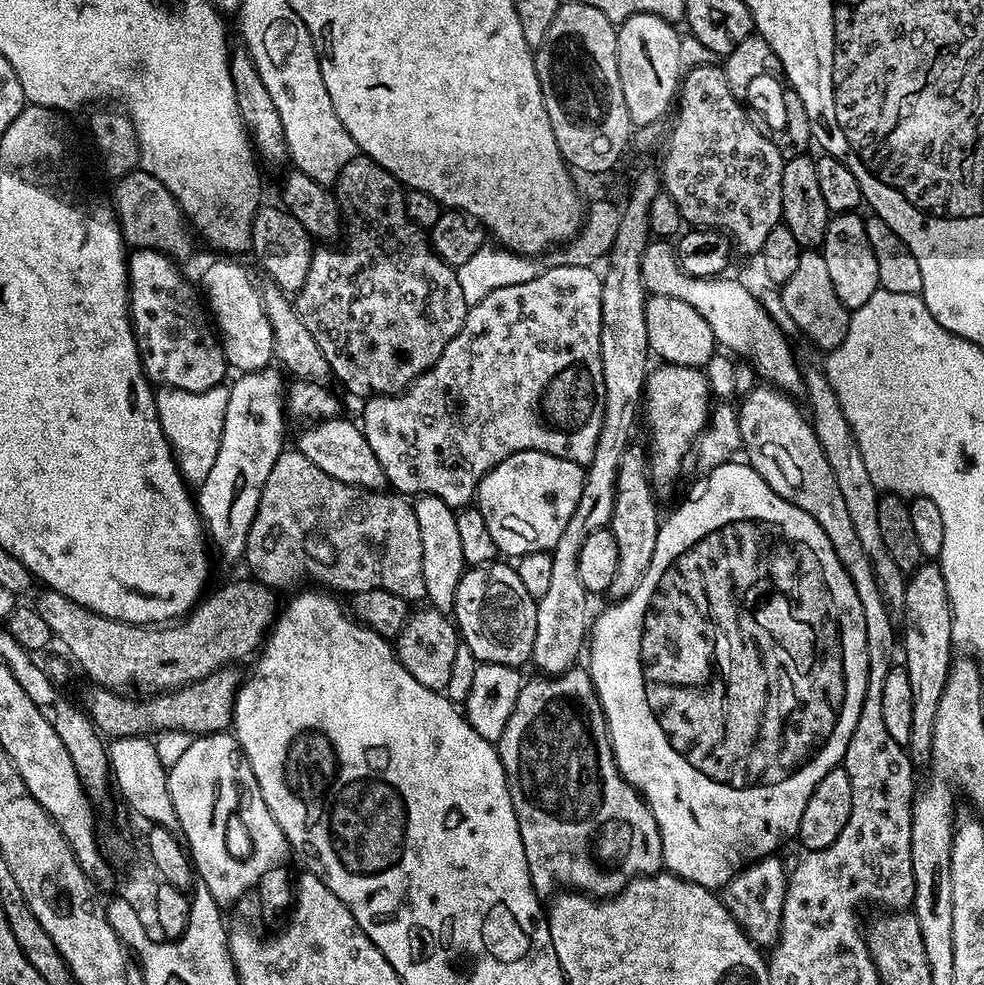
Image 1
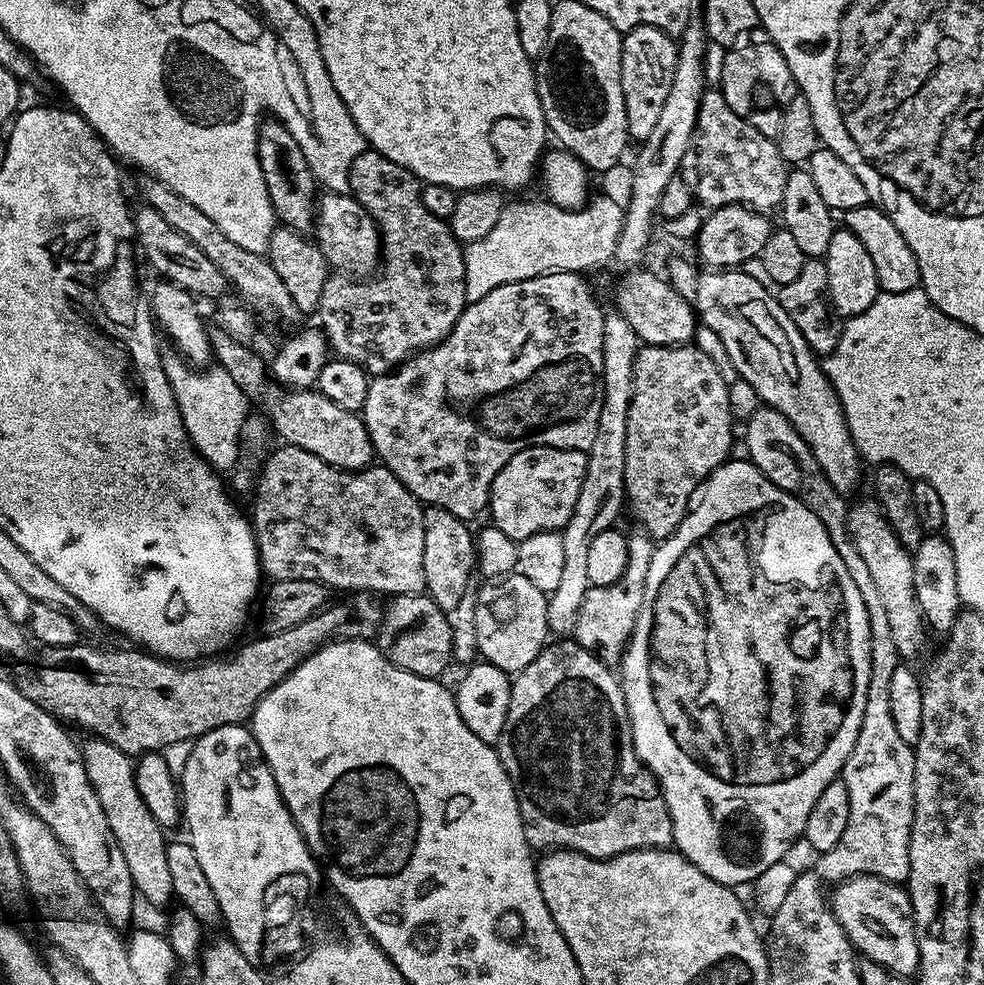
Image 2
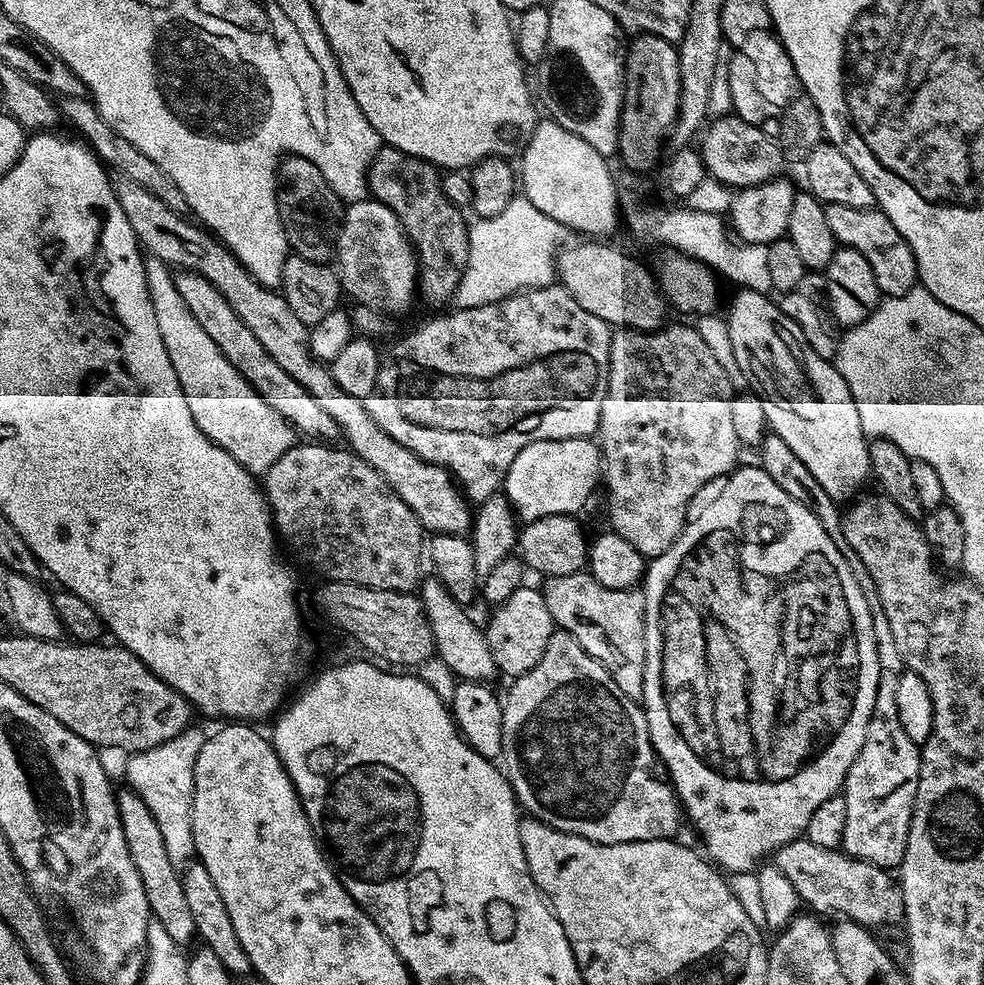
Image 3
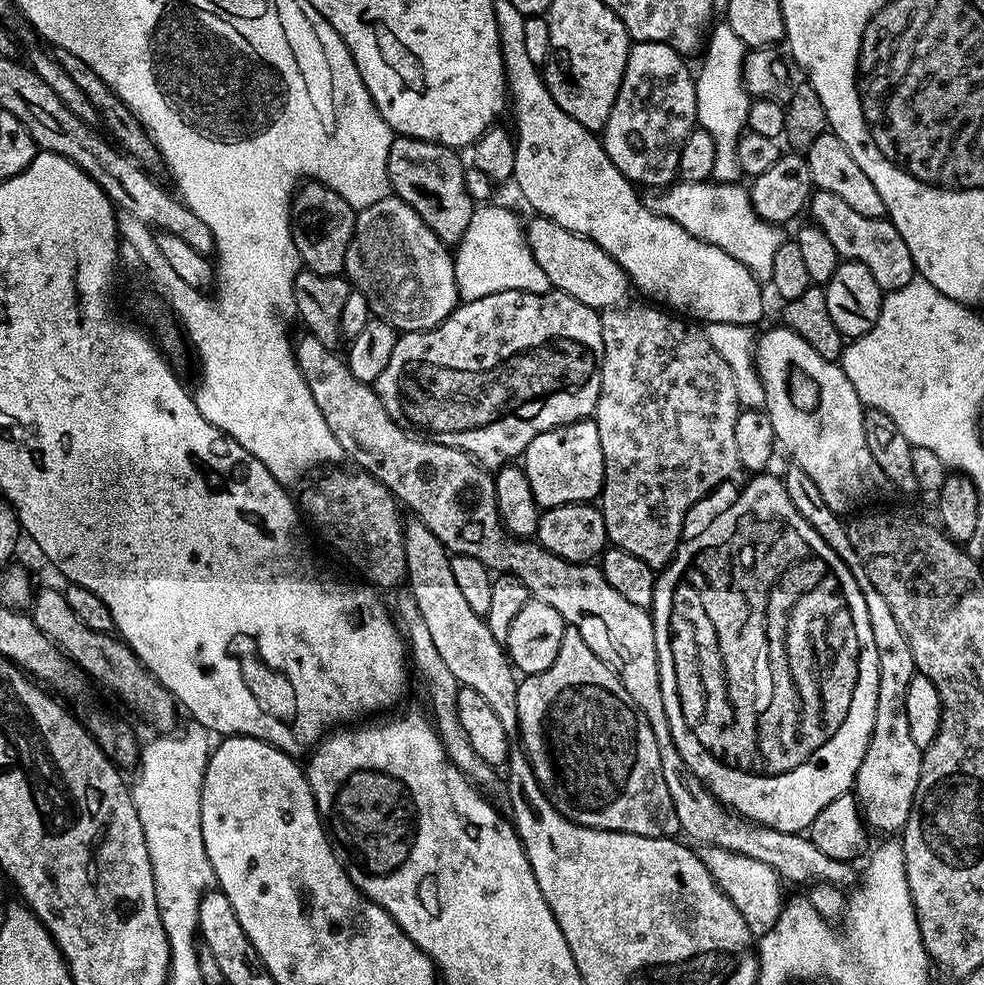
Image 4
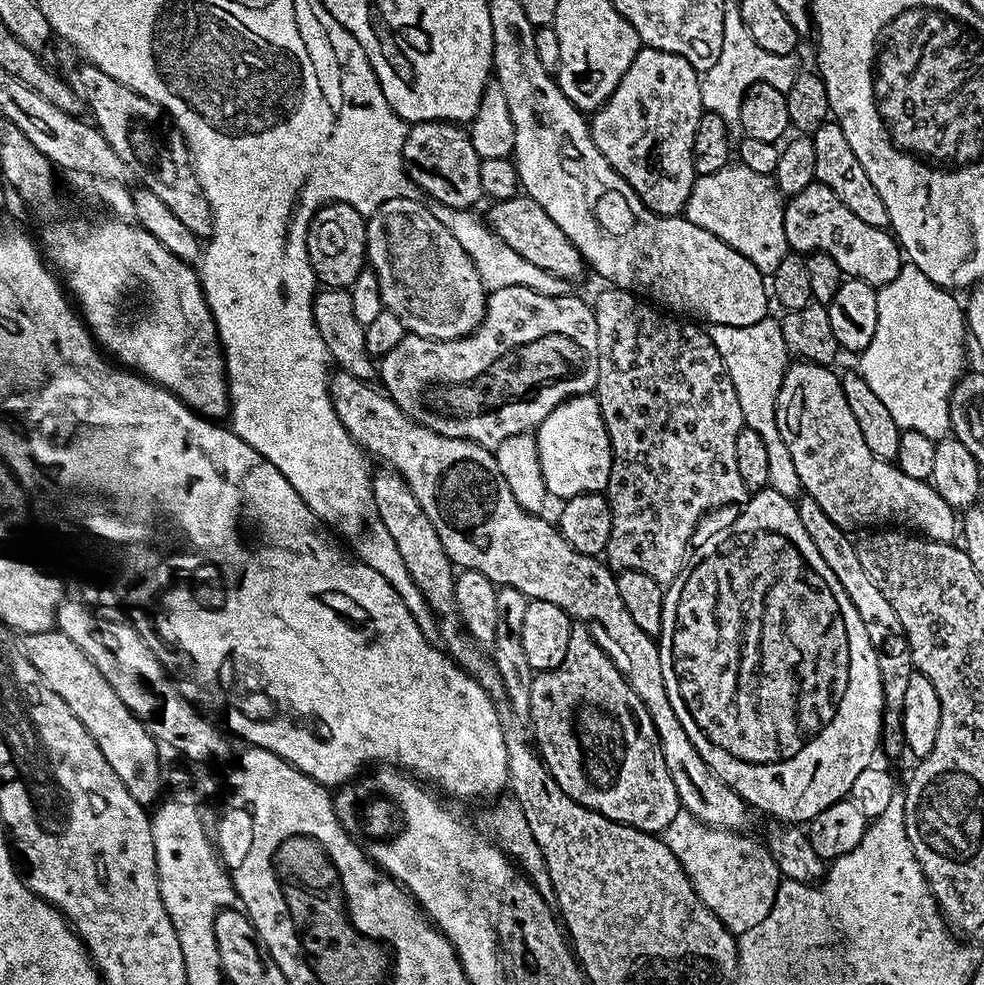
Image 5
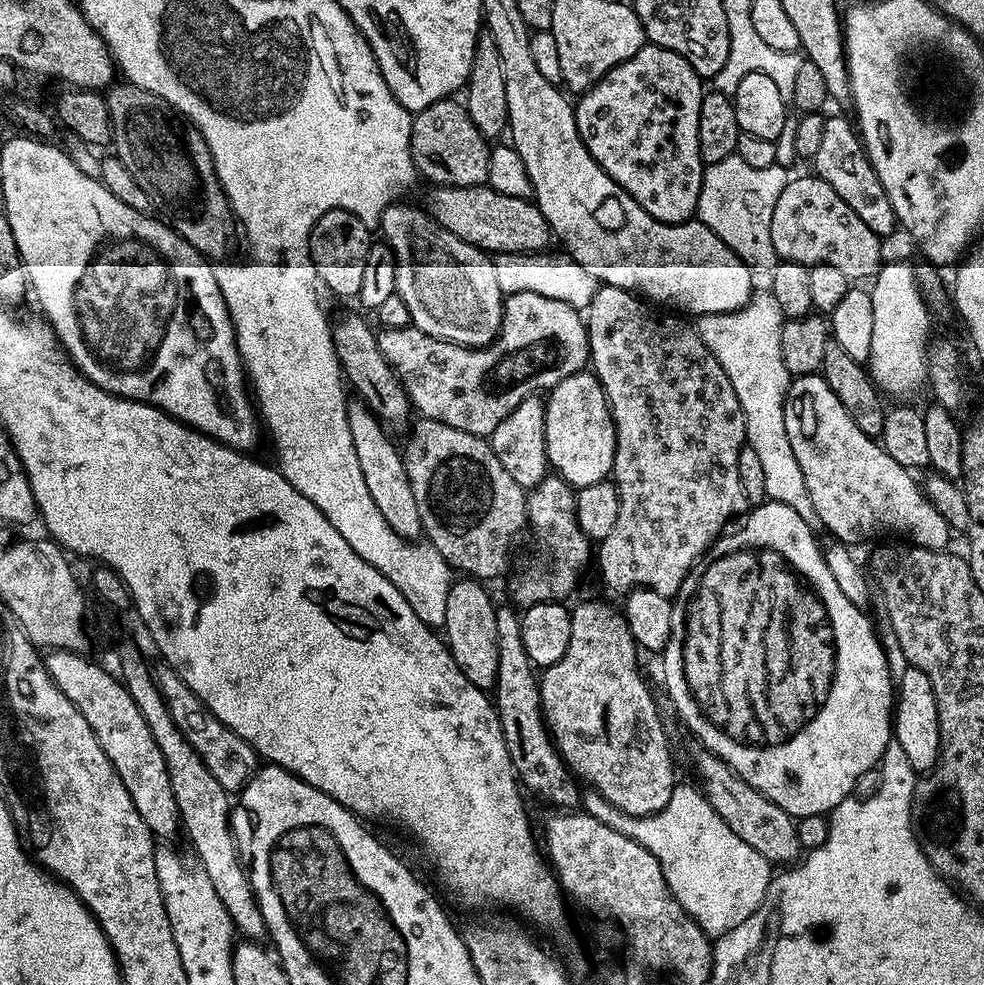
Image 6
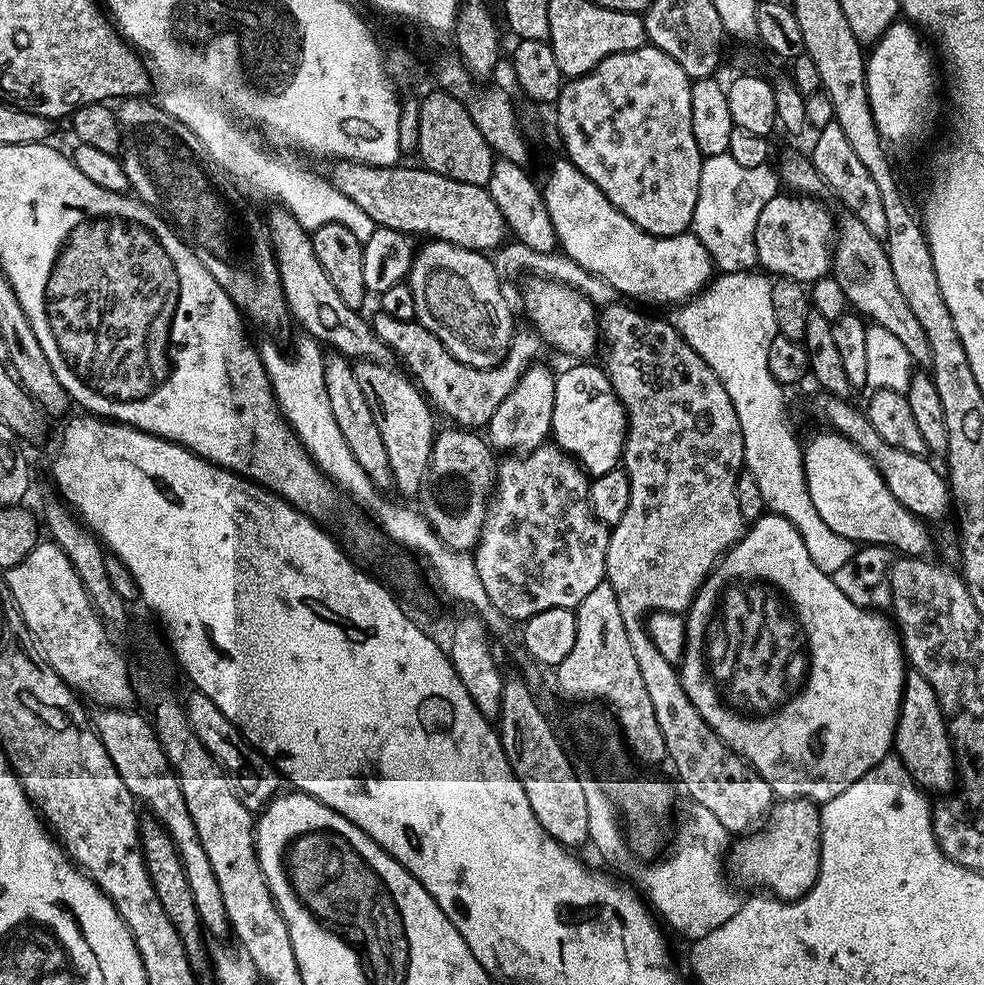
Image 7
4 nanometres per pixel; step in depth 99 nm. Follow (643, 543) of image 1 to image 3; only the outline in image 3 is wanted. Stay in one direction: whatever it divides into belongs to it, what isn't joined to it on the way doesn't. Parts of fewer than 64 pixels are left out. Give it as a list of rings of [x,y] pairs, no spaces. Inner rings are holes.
[[[581,570],[572,576],[550,576],[543,581],[544,601],[557,629],[569,632],[618,682],[618,690],[626,698],[640,702],[646,685],[644,671],[648,642],[644,637],[644,594],[636,588],[610,590]]]

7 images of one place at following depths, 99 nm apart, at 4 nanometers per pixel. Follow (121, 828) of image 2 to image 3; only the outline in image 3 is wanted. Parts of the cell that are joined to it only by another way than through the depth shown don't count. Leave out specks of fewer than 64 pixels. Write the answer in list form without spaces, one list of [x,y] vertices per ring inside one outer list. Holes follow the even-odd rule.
[[[123,791],[116,792],[122,834],[126,834],[126,846],[130,850],[130,858],[134,866],[138,866],[138,878],[142,878],[142,890],[146,890],[146,902],[151,919],[159,928],[166,930],[170,938],[174,938],[180,949],[187,949],[197,939],[197,935],[194,918],[186,906],[186,894],[182,894],[181,873],[178,870],[176,872],[174,861],[166,854],[162,832],[158,830],[158,822],[154,822],[154,814],[150,814],[146,802],[142,802],[137,792]]]

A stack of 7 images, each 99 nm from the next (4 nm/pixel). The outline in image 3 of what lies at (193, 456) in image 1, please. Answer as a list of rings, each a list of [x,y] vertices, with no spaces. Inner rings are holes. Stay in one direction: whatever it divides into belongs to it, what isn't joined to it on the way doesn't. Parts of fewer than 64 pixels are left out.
[[[175,294],[153,295],[152,305],[166,354],[170,354],[174,374],[178,374],[178,382],[186,394],[186,406],[190,406],[198,430],[213,444],[222,446],[247,472],[263,477],[286,450],[296,445],[296,429],[252,389],[248,379],[224,357],[214,338],[198,326],[198,318],[186,310]]]

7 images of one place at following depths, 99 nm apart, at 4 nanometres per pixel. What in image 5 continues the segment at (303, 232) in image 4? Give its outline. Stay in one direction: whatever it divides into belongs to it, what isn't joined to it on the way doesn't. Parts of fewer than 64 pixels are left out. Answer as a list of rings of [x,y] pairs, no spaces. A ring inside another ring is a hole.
[[[331,202],[319,208],[308,224],[308,257],[317,281],[326,288],[351,289],[366,266],[368,226],[366,217],[352,206]]]

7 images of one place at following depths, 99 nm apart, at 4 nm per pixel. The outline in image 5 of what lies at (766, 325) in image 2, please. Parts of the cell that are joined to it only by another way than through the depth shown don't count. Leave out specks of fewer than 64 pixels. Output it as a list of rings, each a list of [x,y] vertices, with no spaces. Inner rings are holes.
[[[793,363],[784,374],[784,384],[778,394],[778,430],[782,434],[782,442],[786,442],[786,455],[794,458],[801,489],[807,496],[814,498],[818,506],[822,506],[826,518],[830,518],[830,522],[839,528],[876,530],[881,526],[895,526],[900,530],[911,530],[934,542],[956,544],[962,532],[957,509],[951,508],[946,498],[942,498],[942,494],[938,494],[938,490],[934,490],[929,481],[910,478],[910,474],[902,474],[895,463],[870,454],[862,438],[862,430],[858,428],[858,422],[850,410],[850,402],[846,400],[840,385],[840,376],[832,371],[831,367],[823,364]]]

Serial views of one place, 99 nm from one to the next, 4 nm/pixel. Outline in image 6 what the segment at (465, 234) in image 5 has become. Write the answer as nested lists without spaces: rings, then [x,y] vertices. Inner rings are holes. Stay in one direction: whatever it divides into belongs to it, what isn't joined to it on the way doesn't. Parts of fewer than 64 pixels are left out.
[[[547,254],[533,255],[505,255],[495,257],[494,263],[498,274],[498,286],[501,292],[529,292],[542,294],[542,298],[554,298],[558,302],[566,302],[577,310],[586,310],[590,302],[594,302],[594,294],[601,288],[597,276],[586,270],[577,260],[567,255],[546,256]]]

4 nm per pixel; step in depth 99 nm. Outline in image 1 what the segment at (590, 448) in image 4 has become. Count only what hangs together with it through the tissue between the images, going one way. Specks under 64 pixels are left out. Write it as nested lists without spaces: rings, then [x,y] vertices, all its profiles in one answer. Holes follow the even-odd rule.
[[[542,451],[519,452],[487,472],[478,486],[474,504],[486,518],[497,553],[521,558],[531,552],[551,551],[578,506],[584,473],[583,465]]]

